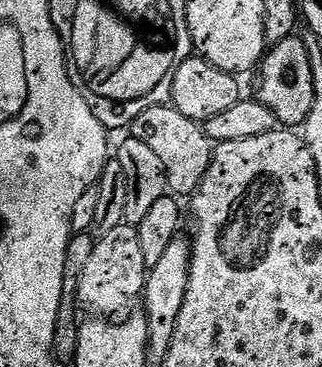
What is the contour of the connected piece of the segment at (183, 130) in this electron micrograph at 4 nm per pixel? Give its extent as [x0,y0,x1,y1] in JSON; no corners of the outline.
[129,104,213,193]

